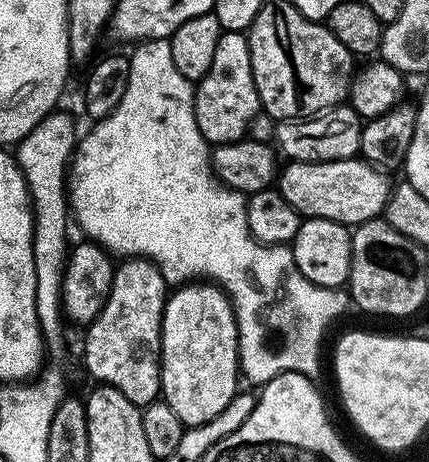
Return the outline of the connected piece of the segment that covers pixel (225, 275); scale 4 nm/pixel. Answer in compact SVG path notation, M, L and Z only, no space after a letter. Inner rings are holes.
M170 39L145 40L138 45L135 53L130 53L131 73L129 74L129 86L125 86L125 98L114 110L101 121L94 125L95 129L78 141L74 150L73 163L69 168L69 203L73 213L74 223L80 224L88 232L94 243L102 246L108 253L120 252L123 258L149 258L151 263L159 267L159 273L166 278L168 285L183 286L188 282L206 278L214 282L227 293L231 307L235 309L235 325L239 328L239 367L242 375L247 376L256 386L268 384L275 376L282 372L299 372L302 376L318 377L319 372L319 347L323 344L323 335L327 327L349 308L349 296L343 288L326 288L315 284L301 270L295 261L295 253L286 244L262 244L251 235L249 230L249 218L247 217L248 197L235 188L223 183L212 164L212 149L207 139L201 134L195 117L195 88L192 81L177 70L173 63L173 50Z

